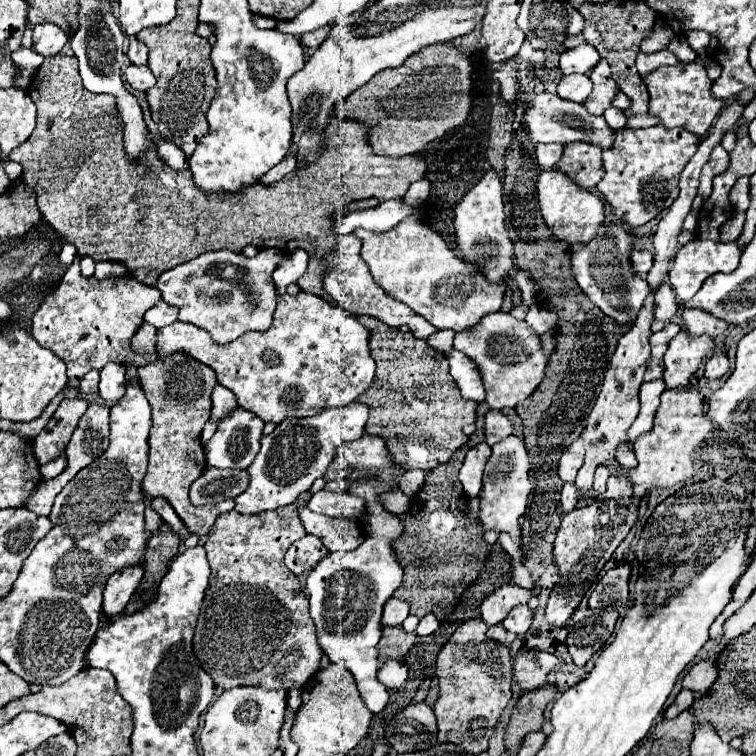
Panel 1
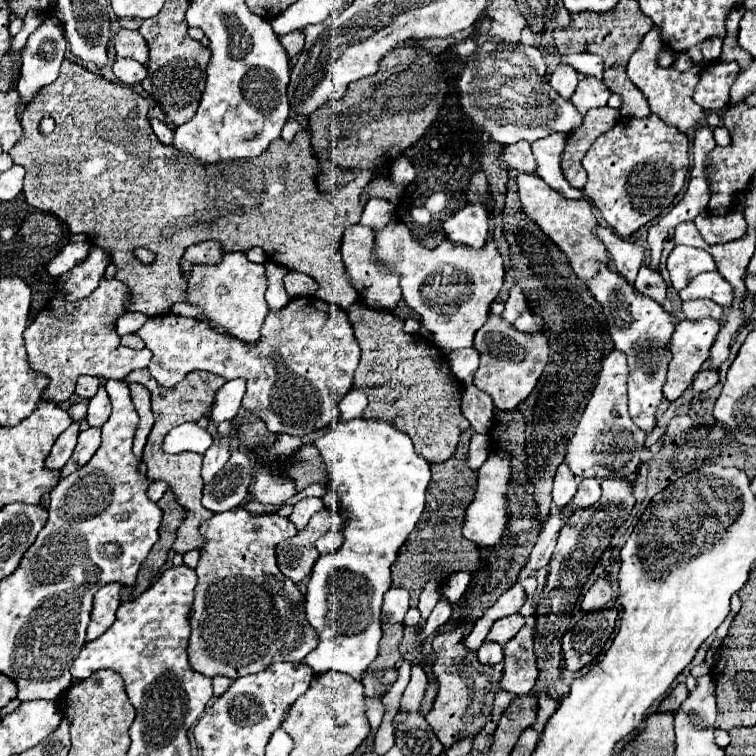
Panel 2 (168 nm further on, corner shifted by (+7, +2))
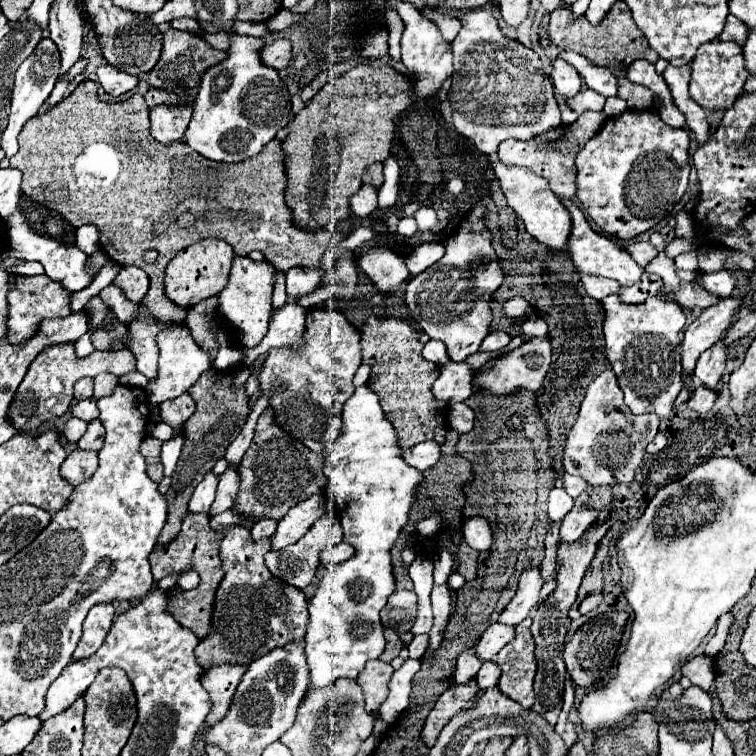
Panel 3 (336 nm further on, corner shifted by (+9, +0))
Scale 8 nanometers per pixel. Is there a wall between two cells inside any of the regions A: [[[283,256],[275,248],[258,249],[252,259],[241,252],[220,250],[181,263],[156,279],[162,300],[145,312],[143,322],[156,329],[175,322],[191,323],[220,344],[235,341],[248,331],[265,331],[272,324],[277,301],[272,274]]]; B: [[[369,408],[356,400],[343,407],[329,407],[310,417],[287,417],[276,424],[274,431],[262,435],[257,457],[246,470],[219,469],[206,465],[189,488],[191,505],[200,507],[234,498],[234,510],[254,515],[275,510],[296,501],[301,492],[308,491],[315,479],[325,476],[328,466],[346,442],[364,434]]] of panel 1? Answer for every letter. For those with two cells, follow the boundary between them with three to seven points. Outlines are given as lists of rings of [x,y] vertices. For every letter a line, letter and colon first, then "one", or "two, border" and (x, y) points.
A: two, border (161, 300), (177, 308), (176, 318), (178, 321)
B: two, border (246, 470), (247, 484), (234, 498)

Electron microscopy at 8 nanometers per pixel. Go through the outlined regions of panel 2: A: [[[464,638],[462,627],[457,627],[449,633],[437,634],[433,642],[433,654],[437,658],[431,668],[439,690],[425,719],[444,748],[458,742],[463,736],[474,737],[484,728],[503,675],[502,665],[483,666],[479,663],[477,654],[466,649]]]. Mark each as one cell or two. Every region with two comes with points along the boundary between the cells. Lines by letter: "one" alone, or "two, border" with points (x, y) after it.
A: one

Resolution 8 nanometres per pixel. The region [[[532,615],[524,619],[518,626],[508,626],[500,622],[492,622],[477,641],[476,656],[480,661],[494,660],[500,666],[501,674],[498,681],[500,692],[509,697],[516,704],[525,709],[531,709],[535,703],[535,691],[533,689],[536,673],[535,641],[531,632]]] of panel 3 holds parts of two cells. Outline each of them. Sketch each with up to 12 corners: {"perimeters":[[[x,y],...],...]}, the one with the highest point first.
{"perimeters":[[[531,618],[493,659],[500,692],[525,709],[535,703]],[[492,622],[477,641],[476,656],[491,661],[516,637],[516,627]]]}

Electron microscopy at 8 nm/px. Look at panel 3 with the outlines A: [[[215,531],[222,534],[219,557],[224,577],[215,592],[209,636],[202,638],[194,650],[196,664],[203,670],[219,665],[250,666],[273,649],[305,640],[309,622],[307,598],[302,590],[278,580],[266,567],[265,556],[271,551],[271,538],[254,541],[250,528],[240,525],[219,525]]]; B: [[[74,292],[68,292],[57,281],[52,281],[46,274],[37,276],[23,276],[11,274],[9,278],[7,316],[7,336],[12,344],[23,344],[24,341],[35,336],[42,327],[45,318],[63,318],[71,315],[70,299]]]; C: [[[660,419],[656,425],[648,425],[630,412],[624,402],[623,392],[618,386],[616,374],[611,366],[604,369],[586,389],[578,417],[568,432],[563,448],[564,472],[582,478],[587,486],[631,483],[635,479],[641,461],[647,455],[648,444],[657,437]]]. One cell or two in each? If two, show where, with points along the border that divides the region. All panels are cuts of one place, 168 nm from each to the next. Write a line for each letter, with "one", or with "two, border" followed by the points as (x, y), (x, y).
A: one
B: one
C: one

